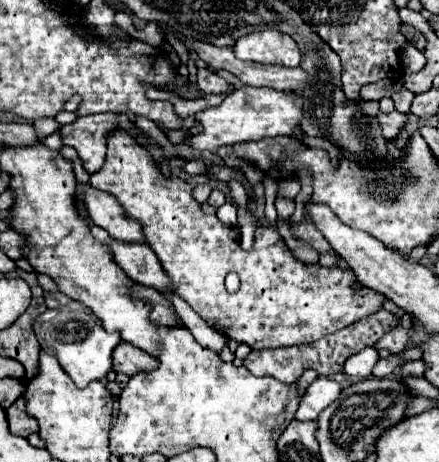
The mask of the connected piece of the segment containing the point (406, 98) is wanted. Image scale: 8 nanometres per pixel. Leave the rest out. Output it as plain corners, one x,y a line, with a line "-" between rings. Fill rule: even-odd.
402,88
402,90
398,90
398,92
392,94
392,100
394,100
398,112
408,112
408,110
410,110
410,104
412,104
412,100
414,100
414,94
408,92
406,88

